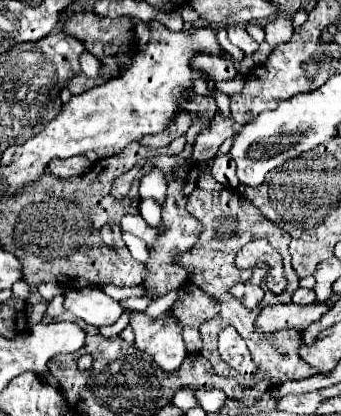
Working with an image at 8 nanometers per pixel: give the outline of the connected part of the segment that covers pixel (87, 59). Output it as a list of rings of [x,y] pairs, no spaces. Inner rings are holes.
[[[82,54],[82,58],[80,58],[80,62],[82,62],[82,72],[86,74],[86,76],[90,76],[90,78],[98,78],[100,76],[100,72],[102,72],[102,62],[94,56],[94,54]]]

